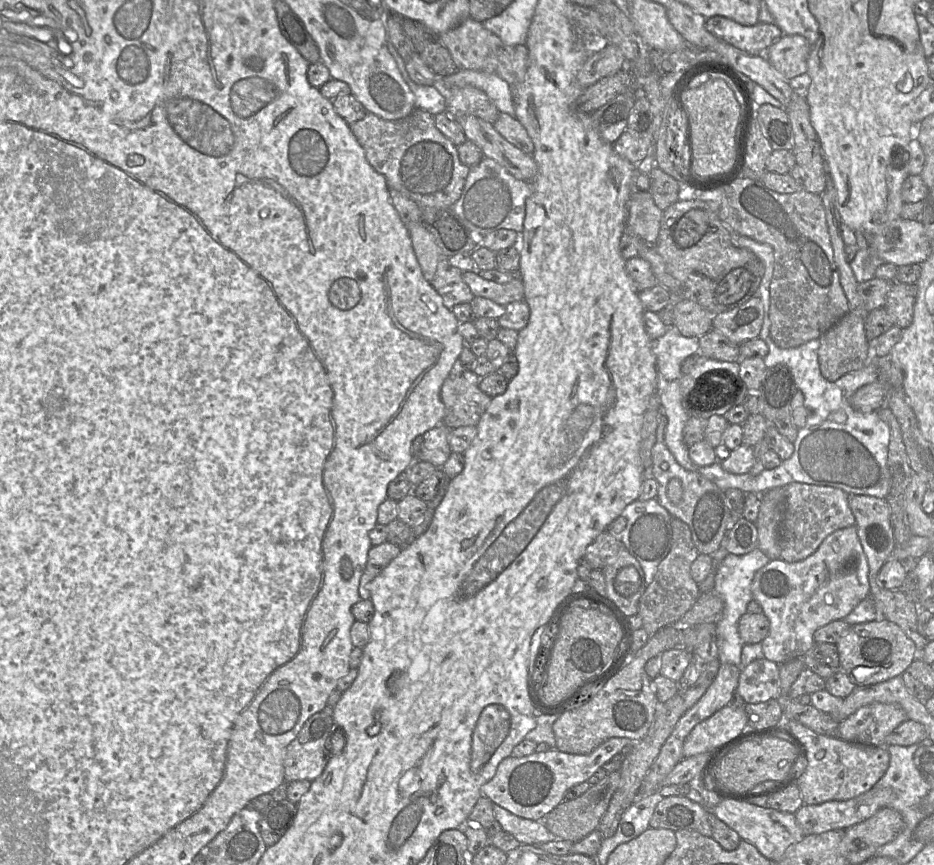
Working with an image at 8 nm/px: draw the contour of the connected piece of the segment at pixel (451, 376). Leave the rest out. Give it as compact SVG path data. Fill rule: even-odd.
M458 359L453 364L441 389L445 406L443 425L454 429L477 426L492 398L479 387L480 377Z

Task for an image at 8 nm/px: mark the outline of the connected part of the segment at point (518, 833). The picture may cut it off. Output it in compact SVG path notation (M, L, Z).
M494 803L493 812L503 831L514 836L521 844L537 846L559 839L538 821L518 817Z

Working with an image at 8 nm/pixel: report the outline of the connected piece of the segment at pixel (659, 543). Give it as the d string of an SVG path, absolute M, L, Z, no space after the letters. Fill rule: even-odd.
M657 499L647 501L636 500L625 507L621 516L626 519L627 524L617 538L621 545L641 565L647 587L647 585L653 581L659 564L664 560L671 549L673 542L672 516Z

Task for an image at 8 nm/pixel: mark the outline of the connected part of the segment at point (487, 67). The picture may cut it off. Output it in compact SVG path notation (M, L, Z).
M471 17L464 19L455 27L438 35L438 39L447 48L452 59L460 69L494 73L507 81L511 86L524 79L528 59L526 46L524 44L504 44L496 34Z

